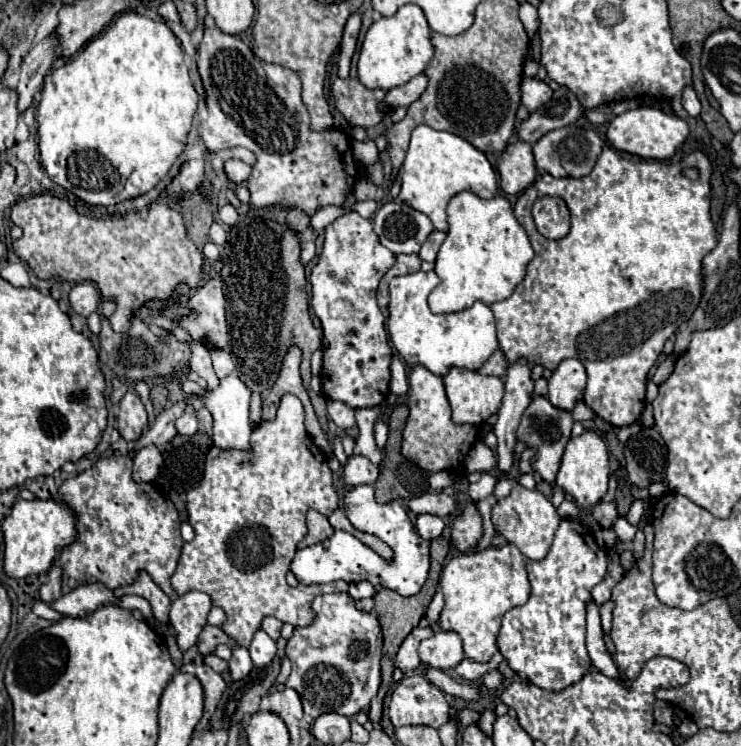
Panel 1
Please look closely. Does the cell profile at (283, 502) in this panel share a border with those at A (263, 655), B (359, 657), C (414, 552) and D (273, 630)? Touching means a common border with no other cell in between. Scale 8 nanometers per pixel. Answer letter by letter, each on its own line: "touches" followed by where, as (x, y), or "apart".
A: touches (252, 637)
B: touches (314, 611)
C: touches (325, 583)
D: touches (272, 616)

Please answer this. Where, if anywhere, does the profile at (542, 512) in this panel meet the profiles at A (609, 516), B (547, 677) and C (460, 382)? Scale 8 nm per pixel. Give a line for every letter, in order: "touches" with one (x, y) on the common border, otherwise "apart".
A: apart
B: touches (550, 545)
C: apart

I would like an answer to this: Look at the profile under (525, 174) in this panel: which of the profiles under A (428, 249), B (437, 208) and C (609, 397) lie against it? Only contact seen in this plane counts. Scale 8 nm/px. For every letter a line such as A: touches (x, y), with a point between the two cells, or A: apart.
A: apart
B: touches (498, 177)
C: touches (529, 185)

